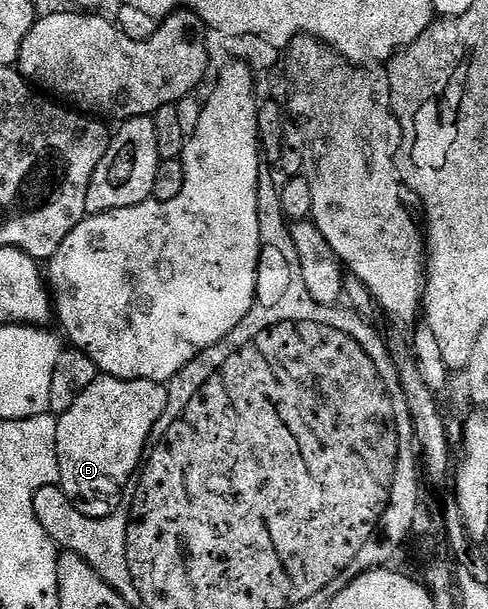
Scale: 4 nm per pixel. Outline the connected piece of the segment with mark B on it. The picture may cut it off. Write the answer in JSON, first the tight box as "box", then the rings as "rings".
{"box":[57,374,167,502],"rings":[[[106,374],[94,380],[69,406],[69,410],[58,417],[57,462],[59,463],[59,487],[72,501],[79,502],[84,496],[91,500],[94,496],[118,497],[126,488],[147,451],[147,440],[151,437],[153,426],[161,418],[167,405],[167,388],[153,380],[118,380]]]}

